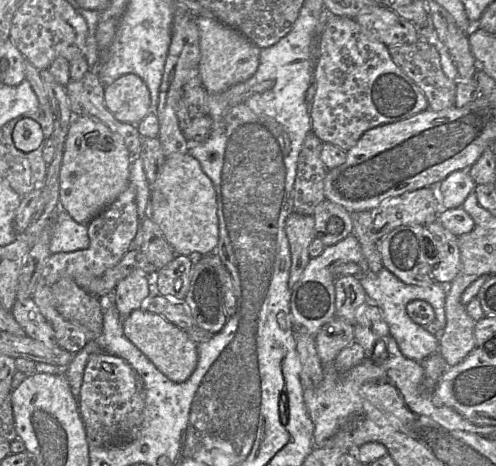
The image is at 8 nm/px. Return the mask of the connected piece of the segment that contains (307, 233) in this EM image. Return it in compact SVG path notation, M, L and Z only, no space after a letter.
M292 211L286 218L286 235L291 252L288 286L292 289L310 260L309 245L316 237L313 216Z

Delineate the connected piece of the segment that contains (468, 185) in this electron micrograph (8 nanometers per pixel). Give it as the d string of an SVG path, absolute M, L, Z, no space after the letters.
M456 170L450 173L437 186L442 209L461 207L475 186L468 170Z

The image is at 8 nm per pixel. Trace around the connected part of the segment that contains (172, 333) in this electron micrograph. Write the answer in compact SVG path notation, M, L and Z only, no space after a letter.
M138 309L123 317L123 331L131 341L168 379L185 382L195 371L198 362L197 343L187 333L162 316Z

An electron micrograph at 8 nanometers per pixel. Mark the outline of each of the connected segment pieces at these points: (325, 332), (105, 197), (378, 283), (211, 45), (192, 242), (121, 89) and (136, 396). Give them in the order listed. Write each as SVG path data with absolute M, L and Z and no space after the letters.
M336 316L315 336L316 349L324 365L332 365L339 352L353 342L354 326Z
M75 116L64 143L60 169L60 209L79 224L88 225L130 184L132 155L122 136L88 116Z
M385 267L376 274L366 272L358 277L368 300L375 304L382 312L388 324L390 336L395 339L401 353L405 357L422 362L428 356L438 352L439 339L437 336L429 333L424 326L413 322L407 314L406 306L413 300L424 300L428 302L434 309L435 320L440 324L441 331L443 331L446 325L445 301L449 284L437 281L427 287L405 284Z
M198 16L196 22L200 33L199 77L207 93L222 93L255 74L260 62L259 47L215 17Z
M190 153L174 154L166 158L150 193L150 218L160 227L177 255L194 257L215 252L219 241L217 194L211 179Z
M125 74L105 87L105 104L121 123L138 124L151 111L150 92L135 74Z
M107 352L93 353L87 361L80 394L79 411L87 439L106 447L132 440L143 420L144 397L136 385L136 373L121 357Z

